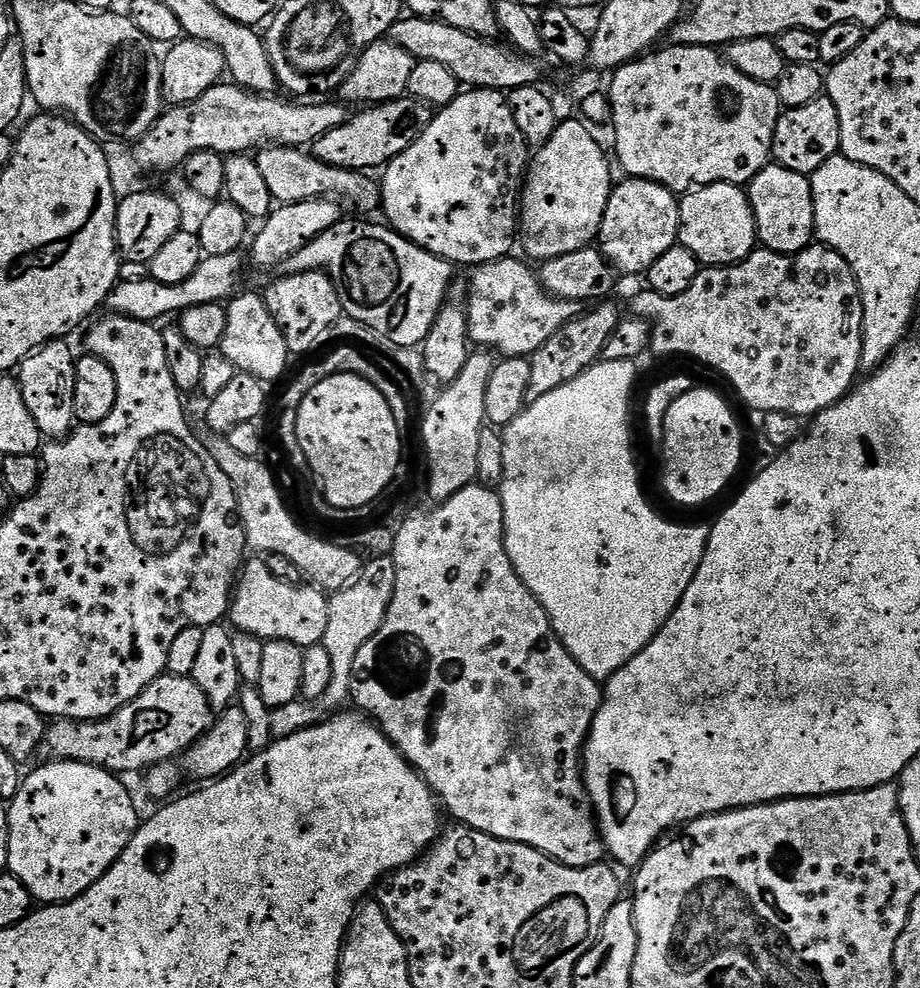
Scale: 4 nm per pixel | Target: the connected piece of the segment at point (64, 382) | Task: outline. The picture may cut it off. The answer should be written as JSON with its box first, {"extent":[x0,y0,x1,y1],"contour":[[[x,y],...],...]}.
{"extent":[18,339,77,442],"contour":[[[67,339],[50,340],[32,352],[18,369],[22,398],[38,422],[41,437],[48,442],[60,442],[73,431],[77,423],[74,410],[74,382],[77,357],[68,349]]]}

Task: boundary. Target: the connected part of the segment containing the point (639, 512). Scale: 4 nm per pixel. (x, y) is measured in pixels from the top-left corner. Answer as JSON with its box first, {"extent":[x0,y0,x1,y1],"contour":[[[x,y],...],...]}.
{"extent":[499,359,709,682],"contour":[[[601,359],[592,365],[578,378],[566,382],[566,386],[558,386],[558,390],[550,390],[546,398],[531,401],[524,412],[508,427],[503,429],[504,449],[504,481],[499,486],[500,501],[504,507],[504,545],[506,554],[524,585],[542,602],[542,610],[550,618],[554,626],[554,634],[570,650],[574,662],[586,670],[595,680],[606,682],[615,672],[622,670],[630,658],[634,658],[653,640],[661,626],[674,614],[678,602],[686,594],[686,586],[694,582],[694,574],[698,574],[698,566],[706,554],[709,525],[675,524],[664,516],[659,516],[648,505],[644,492],[640,489],[640,472],[636,469],[636,456],[632,453],[632,432],[628,429],[628,403],[632,400],[632,387],[636,384],[637,365],[631,360],[626,362],[606,362]]]}

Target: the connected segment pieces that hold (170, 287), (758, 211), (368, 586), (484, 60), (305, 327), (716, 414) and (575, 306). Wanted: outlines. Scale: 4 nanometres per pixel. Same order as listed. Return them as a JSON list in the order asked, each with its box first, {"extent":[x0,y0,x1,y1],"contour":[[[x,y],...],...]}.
[{"extent":[106,252,244,322],"contour":[[[240,252],[205,256],[198,270],[186,278],[186,282],[167,284],[151,278],[117,283],[108,295],[106,308],[117,316],[129,316],[135,320],[160,322],[163,316],[175,317],[190,310],[190,306],[206,306],[227,302],[241,291],[240,279],[244,276],[244,260]]]},{"extent":[746,162,816,256],"contour":[[[772,162],[750,181],[746,191],[756,219],[756,235],[763,247],[771,252],[793,256],[813,243],[816,223],[812,181],[809,177]]]},{"extent":[270,556,396,737],"contour":[[[378,556],[369,559],[361,567],[360,575],[356,577],[354,583],[341,592],[331,593],[328,602],[328,625],[322,643],[334,662],[334,678],[326,694],[322,694],[322,698],[317,700],[298,698],[286,706],[273,708],[270,714],[270,730],[273,737],[289,736],[298,730],[306,730],[315,724],[321,724],[329,716],[341,711],[347,705],[344,703],[349,703],[354,658],[358,650],[362,650],[362,646],[366,646],[366,642],[370,642],[370,638],[378,634],[388,613],[390,602],[394,598],[395,581],[396,571],[391,556]]]},{"extent":[390,15,540,93],"contour":[[[405,15],[392,25],[390,39],[402,46],[416,61],[429,60],[446,66],[461,85],[473,88],[492,88],[495,92],[509,93],[513,88],[533,86],[540,76],[537,61],[500,42],[483,40],[466,30],[458,30],[441,20],[429,20],[422,16]]]},{"extent":[262,272,344,357],"contour":[[[303,272],[293,276],[281,275],[262,295],[270,318],[278,322],[278,330],[286,338],[286,346],[293,357],[304,356],[320,339],[331,333],[334,322],[344,315],[344,307],[338,298],[334,282],[325,272]]]},{"extent":[664,386,744,508],"contour":[[[694,386],[666,414],[664,423],[664,488],[676,504],[696,508],[708,504],[732,479],[744,456],[740,424],[732,408],[716,392]]]},{"extent":[468,258,582,357],"contour":[[[505,258],[477,264],[468,280],[468,338],[473,345],[491,350],[501,357],[532,357],[566,322],[579,316],[582,308],[577,301],[559,300],[545,290],[539,275],[527,268],[523,259]]]}]

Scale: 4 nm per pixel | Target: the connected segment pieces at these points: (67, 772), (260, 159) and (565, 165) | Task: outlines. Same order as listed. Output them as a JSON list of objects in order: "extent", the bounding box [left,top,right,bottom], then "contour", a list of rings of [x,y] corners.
[{"extent":[7,760,142,906],"contour":[[[52,760],[47,763],[21,779],[18,794],[7,805],[7,871],[26,886],[33,901],[44,906],[64,904],[90,890],[90,886],[102,879],[106,870],[110,870],[122,850],[126,850],[142,823],[142,816],[136,813],[136,804],[119,775],[77,760]]]},{"extent":[254,146,381,212],"contour":[[[264,146],[255,153],[254,159],[277,205],[335,198],[349,200],[356,208],[372,212],[381,207],[380,184],[372,181],[364,172],[351,172],[335,168],[296,146]]]},{"extent":[518,118,614,262],"contour":[[[576,118],[557,123],[550,142],[535,149],[531,157],[518,201],[518,244],[521,249],[524,247],[523,255],[529,261],[543,262],[562,258],[562,254],[574,254],[589,247],[599,237],[614,179],[608,169],[608,156],[600,149],[591,131],[593,129],[587,123]]]}]

